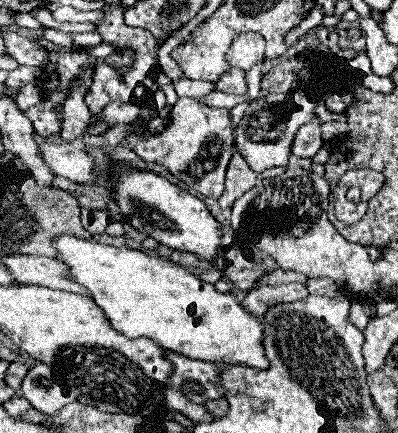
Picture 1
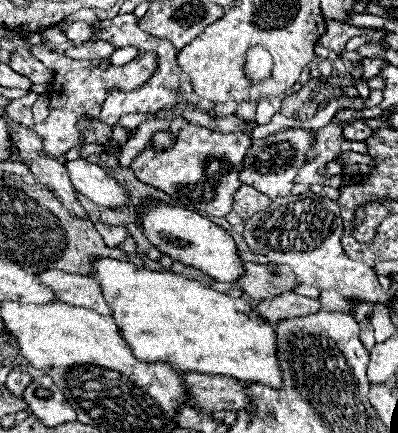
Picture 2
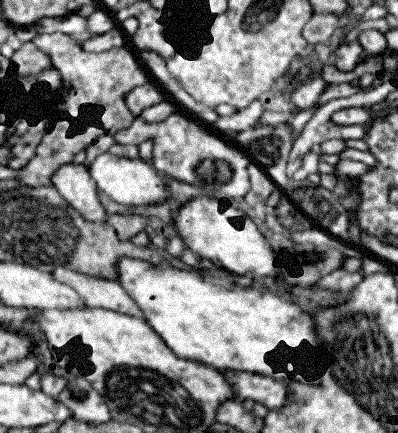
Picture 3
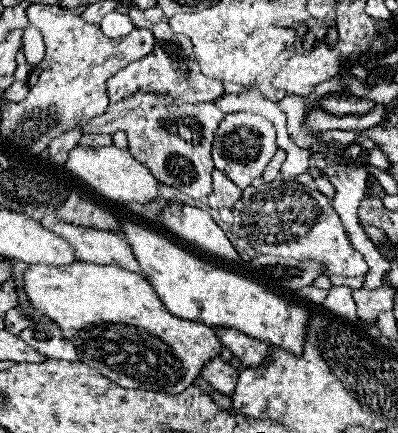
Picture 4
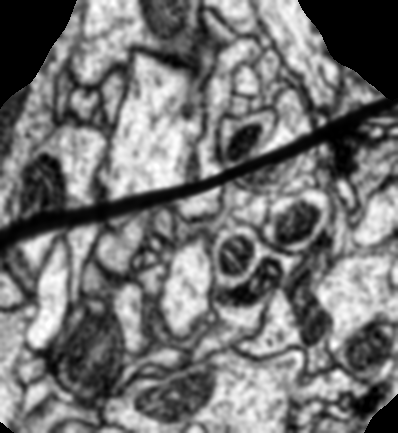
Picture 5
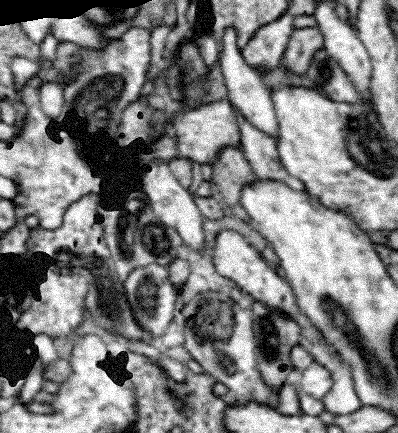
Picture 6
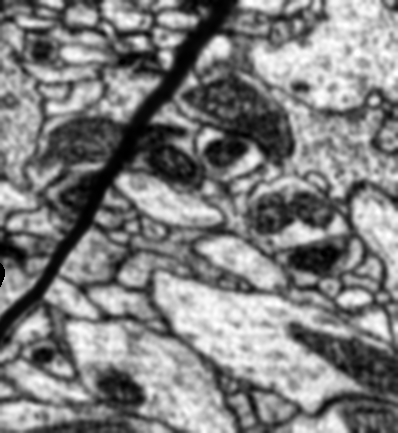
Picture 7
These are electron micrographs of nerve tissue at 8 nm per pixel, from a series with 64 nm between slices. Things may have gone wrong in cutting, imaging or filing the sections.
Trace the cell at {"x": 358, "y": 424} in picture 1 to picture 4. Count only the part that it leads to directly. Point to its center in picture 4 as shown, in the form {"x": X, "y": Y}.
{"x": 346, "y": 377}

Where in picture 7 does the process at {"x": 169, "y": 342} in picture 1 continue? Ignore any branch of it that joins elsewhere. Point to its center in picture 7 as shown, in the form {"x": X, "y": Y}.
{"x": 308, "y": 356}

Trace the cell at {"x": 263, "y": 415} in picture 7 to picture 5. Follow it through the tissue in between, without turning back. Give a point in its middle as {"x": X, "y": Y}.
{"x": 113, "y": 84}

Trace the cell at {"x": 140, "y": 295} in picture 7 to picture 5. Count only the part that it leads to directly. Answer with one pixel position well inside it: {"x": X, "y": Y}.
{"x": 80, "y": 239}

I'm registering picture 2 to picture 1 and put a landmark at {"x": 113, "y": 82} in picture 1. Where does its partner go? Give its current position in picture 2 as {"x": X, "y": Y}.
{"x": 121, "y": 94}

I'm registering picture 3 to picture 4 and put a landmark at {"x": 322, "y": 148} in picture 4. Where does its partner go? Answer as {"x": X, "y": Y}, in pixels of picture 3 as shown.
{"x": 326, "y": 154}

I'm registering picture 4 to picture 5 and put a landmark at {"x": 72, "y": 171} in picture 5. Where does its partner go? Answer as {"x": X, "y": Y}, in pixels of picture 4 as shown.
{"x": 181, "y": 348}

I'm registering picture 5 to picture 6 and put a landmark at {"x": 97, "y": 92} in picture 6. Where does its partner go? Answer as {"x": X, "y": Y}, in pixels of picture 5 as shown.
{"x": 162, "y": 407}

